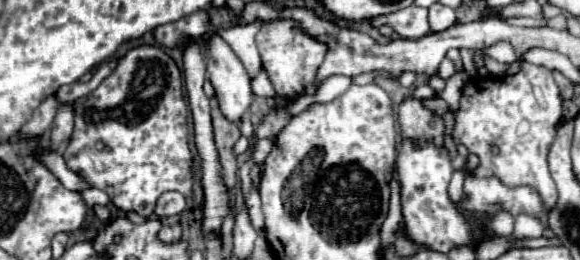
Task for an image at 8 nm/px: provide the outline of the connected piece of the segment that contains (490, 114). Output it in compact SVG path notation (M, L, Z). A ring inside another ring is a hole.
M524 61L520 73L512 77L476 77L466 83L462 89L460 109L452 135L454 143L466 145L470 153L480 157L480 167L474 171L476 177L494 175L506 185L530 185L542 193L546 207L552 209L558 195L548 171L546 157L560 119L562 97L552 71ZM492 145L498 145L498 155L492 155Z

